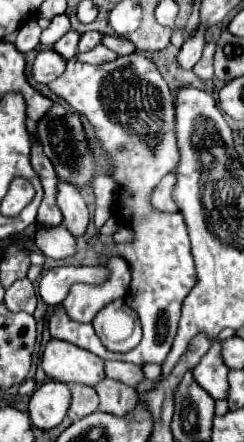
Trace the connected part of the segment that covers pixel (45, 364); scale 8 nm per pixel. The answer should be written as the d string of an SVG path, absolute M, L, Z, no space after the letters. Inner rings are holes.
M49 339L43 349L41 367L51 379L59 379L63 383L83 383L97 385L103 373L103 359L75 347L73 343L63 343L61 339Z

